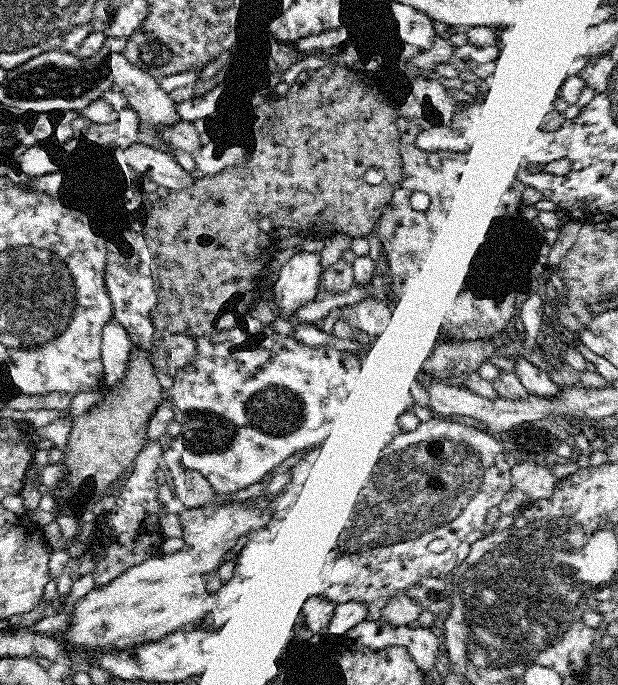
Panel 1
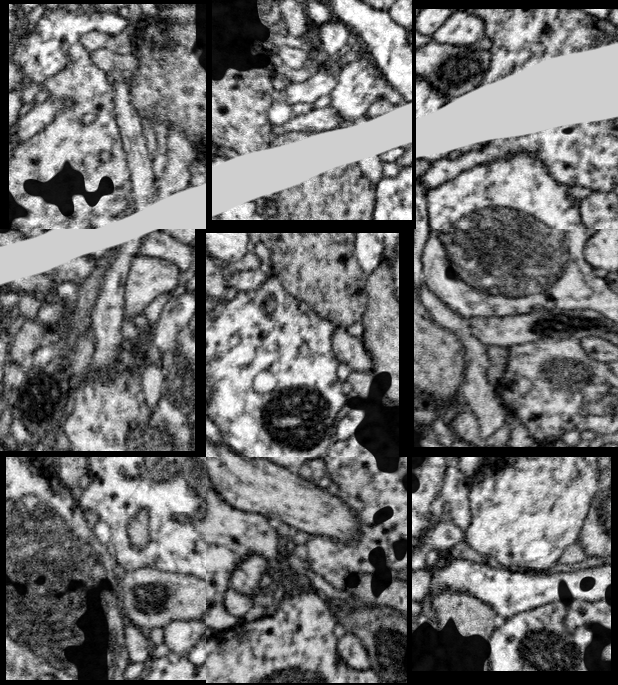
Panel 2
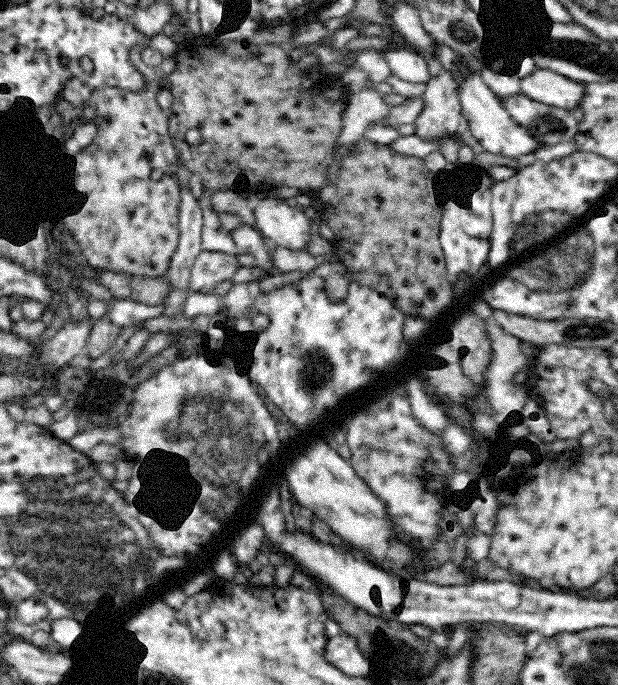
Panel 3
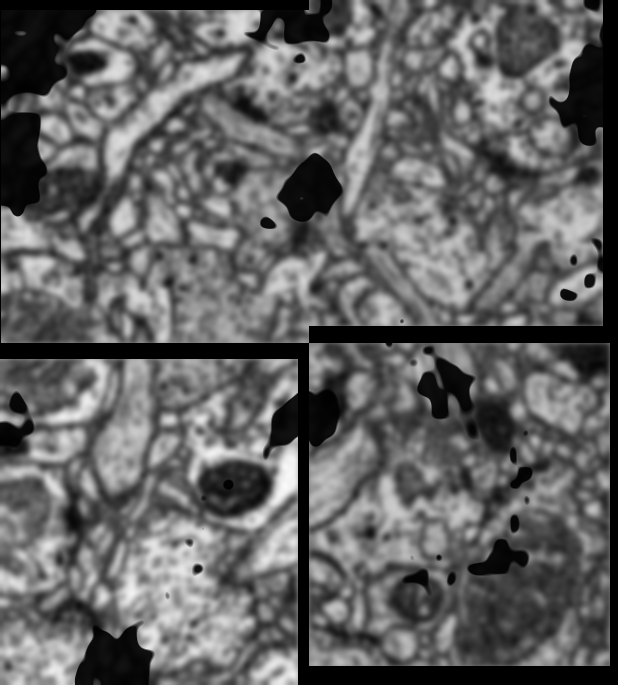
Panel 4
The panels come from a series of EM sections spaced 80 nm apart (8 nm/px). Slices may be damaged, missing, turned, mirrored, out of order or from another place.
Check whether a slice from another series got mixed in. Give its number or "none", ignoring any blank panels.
none

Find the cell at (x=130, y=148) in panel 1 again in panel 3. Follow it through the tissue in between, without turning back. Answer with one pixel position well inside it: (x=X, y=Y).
(x=419, y=147)

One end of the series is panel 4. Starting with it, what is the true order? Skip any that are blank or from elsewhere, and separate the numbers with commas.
4, 2, 3, 1

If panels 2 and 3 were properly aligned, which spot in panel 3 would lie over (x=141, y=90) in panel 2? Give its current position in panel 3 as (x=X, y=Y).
(x=187, y=115)

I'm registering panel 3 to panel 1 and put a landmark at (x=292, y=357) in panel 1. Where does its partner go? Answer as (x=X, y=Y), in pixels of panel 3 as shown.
(x=299, y=303)

